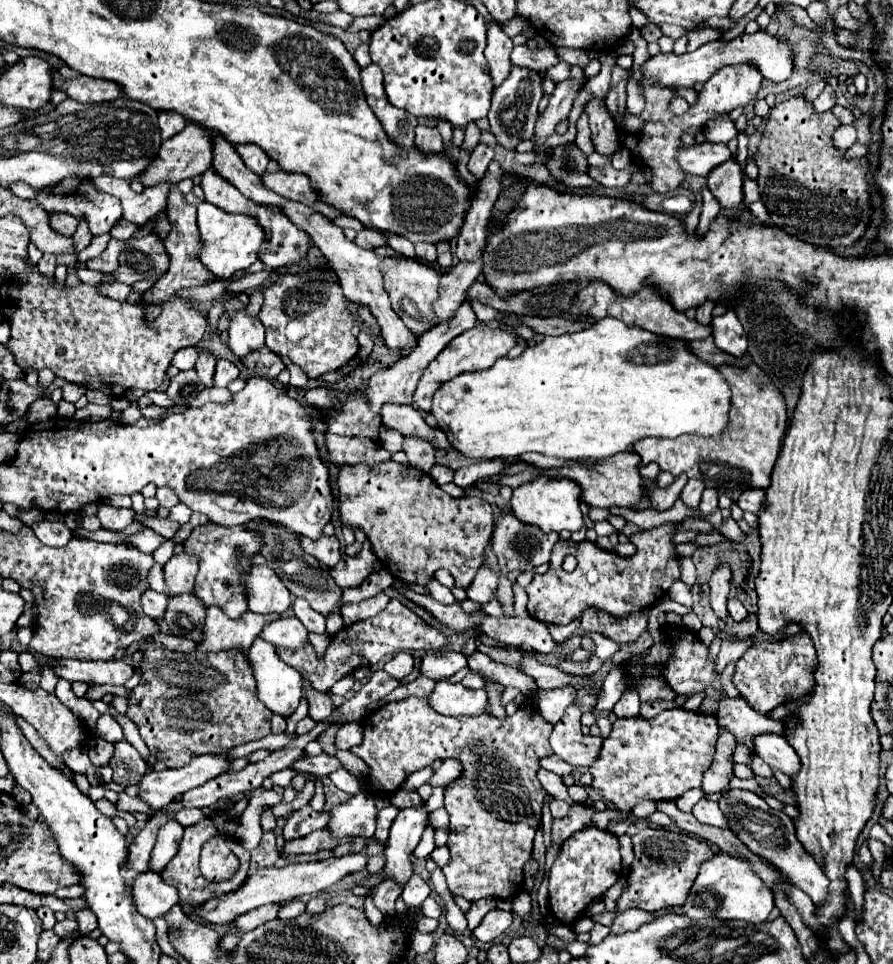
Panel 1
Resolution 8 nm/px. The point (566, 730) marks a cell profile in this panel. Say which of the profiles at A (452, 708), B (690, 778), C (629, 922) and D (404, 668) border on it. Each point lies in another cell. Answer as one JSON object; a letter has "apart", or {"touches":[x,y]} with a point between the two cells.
{"A":"apart","B":{"touches":[598,754]},"C":"apart","D":"apart"}

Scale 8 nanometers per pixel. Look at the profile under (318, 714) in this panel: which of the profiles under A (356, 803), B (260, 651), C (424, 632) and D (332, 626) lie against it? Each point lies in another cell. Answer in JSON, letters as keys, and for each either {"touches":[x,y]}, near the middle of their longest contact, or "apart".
{"A":"apart","B":{"touches":[301,687]},"C":{"touches":[314,687]},"D":"apart"}

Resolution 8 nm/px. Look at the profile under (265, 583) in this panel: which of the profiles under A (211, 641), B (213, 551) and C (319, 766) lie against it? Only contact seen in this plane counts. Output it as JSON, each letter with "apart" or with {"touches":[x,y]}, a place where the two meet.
{"A":{"touches":[264,613]},"B":{"touches":[243,588]},"C":"apart"}

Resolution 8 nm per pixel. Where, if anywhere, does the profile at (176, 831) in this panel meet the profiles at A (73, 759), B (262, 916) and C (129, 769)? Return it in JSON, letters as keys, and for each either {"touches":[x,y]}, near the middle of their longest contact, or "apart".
{"A":"apart","B":"apart","C":"apart"}

